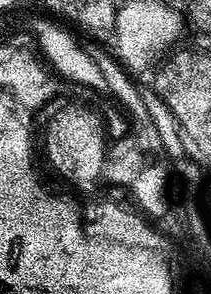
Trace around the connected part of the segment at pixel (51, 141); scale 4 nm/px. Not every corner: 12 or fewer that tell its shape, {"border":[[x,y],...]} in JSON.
{"border":[[79,104],[50,115],[45,154],[81,192],[100,185],[104,119]]}

